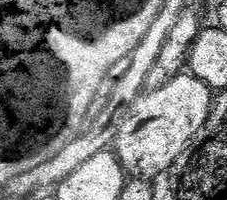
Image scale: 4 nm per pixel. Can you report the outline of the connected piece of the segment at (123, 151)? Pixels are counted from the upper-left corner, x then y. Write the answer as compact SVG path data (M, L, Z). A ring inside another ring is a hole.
M189 73L172 76L159 87L143 90L127 106L130 108L123 113L114 135L112 131L112 150L127 176L147 181L154 181L157 175L165 176L204 121L208 121L211 106L211 87Z

